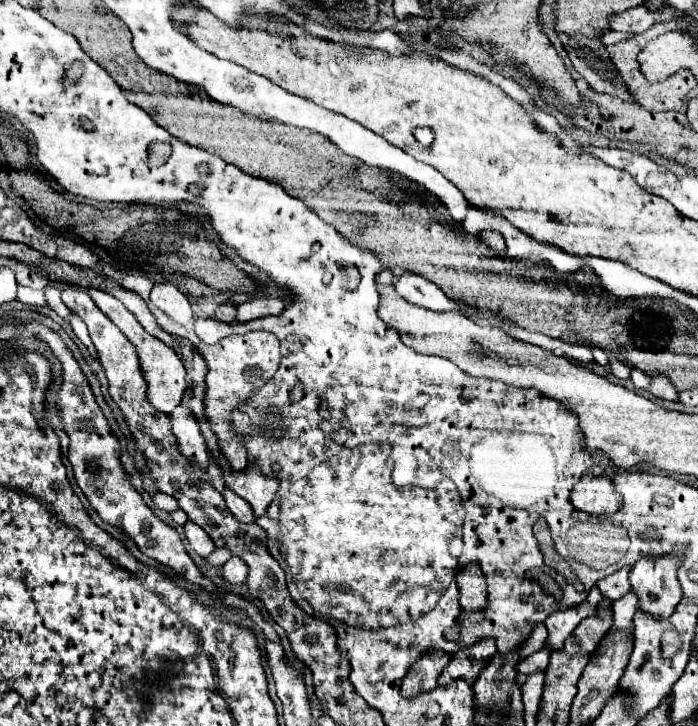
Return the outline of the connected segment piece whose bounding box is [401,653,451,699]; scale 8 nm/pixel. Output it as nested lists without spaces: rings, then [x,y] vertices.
[[[427,653],[427,657],[419,657],[419,661],[411,667],[411,673],[405,675],[401,685],[401,697],[413,699],[425,691],[433,691],[437,687],[437,677],[449,663],[451,655],[445,653]]]

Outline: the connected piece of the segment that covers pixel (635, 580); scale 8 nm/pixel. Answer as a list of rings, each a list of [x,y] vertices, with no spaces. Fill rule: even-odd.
[[[679,557],[637,561],[629,571],[631,591],[639,597],[639,609],[653,617],[671,617],[681,601],[677,579]]]

